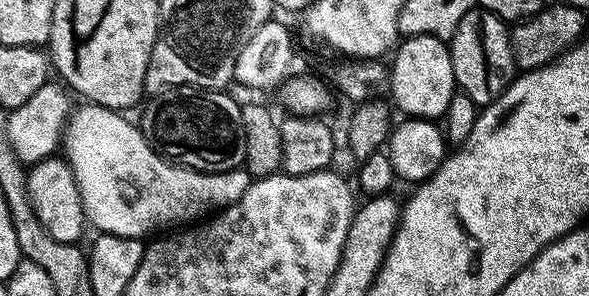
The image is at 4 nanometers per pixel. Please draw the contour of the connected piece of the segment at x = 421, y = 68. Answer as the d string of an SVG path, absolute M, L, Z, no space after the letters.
M412 35L394 52L393 66L390 68L391 84L390 94L395 94L394 106L399 106L404 116L413 119L442 120L442 115L451 107L451 102L457 96L455 74L453 73L453 57L450 46L444 40L428 35Z

